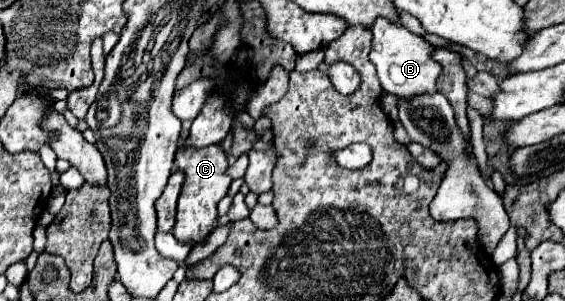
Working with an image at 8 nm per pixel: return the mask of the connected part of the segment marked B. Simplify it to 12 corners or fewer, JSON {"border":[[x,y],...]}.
{"border":[[376,19],[370,61],[396,97],[436,93],[432,45]]}

